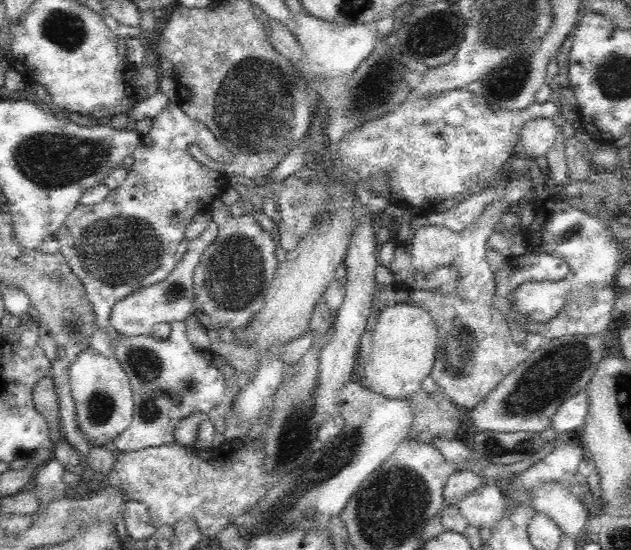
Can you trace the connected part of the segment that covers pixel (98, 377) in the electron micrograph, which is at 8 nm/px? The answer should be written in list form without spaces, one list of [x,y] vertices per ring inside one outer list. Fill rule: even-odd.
[[[88,348],[70,366],[68,382],[76,407],[76,421],[86,441],[94,447],[112,444],[130,426],[135,407],[130,380],[117,358],[106,357]]]

